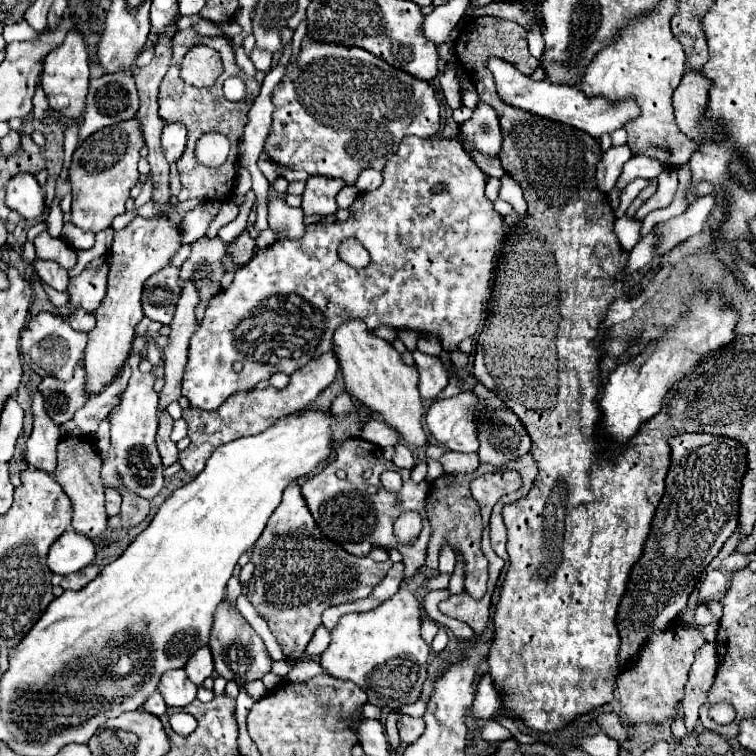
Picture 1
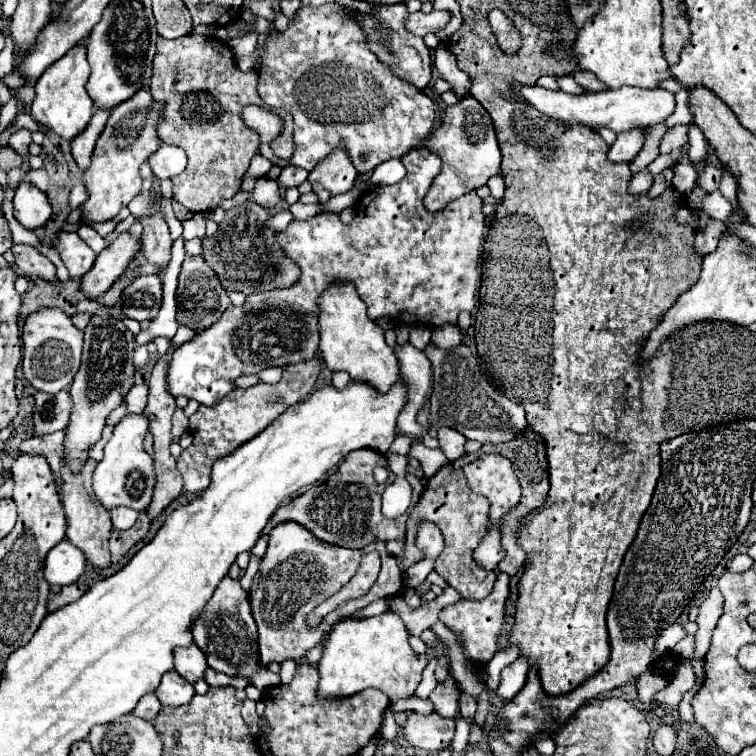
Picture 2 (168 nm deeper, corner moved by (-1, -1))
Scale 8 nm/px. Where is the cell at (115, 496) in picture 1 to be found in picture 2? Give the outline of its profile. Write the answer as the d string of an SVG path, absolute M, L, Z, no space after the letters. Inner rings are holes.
M118 507L118 509L110 509L110 517L114 529L130 529L138 519L138 511L130 507Z

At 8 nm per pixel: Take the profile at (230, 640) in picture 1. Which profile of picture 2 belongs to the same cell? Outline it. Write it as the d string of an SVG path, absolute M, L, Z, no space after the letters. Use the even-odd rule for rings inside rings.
M226 577L218 585L212 599L206 603L206 609L194 621L192 635L194 643L206 653L208 665L214 671L226 675L242 675L254 687L274 687L280 683L280 677L258 661L258 627L250 611L250 601L240 587L240 581Z

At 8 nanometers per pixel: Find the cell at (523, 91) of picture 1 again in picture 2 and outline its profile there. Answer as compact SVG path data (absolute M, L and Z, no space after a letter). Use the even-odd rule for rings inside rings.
M512 83L510 89L518 93L520 97L524 97L532 107L548 115L550 119L558 119L568 125L586 125L590 129L606 127L606 129L612 129L614 133L656 125L674 113L674 95L668 93L666 89L620 87L614 91L582 93L582 95L570 95L564 91L552 91L552 89L544 89L538 85L518 85L518 83Z

